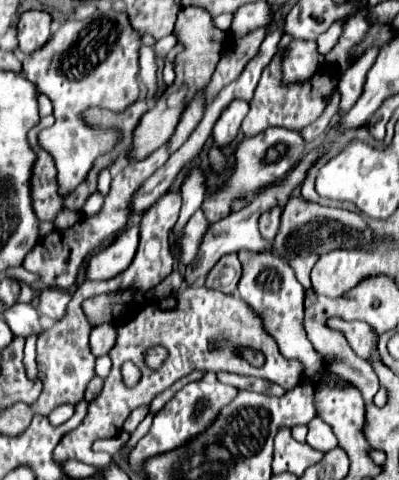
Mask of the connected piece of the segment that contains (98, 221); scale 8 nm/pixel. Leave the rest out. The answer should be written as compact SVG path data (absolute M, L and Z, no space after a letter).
M199 91L195 95L195 99L187 105L187 109L183 111L181 115L181 121L171 137L171 141L163 147L159 147L157 151L153 151L149 157L145 157L143 161L131 161L117 177L113 177L113 183L111 183L111 191L109 195L105 197L105 203L103 203L103 209L101 213L97 213L95 217L83 217L77 225L65 229L65 231L51 231L49 235L41 237L37 241L37 245L31 249L31 253L27 253L25 261L23 261L23 267L27 271L33 271L33 273L39 273L41 275L41 281L45 285L49 285L51 289L69 289L75 285L77 281L77 275L81 271L81 265L83 261L107 239L107 237L113 237L117 233L121 233L121 229L125 229L129 217L131 217L131 199L133 199L133 193L145 183L145 179L149 179L161 165L165 165L165 161L169 159L171 153L175 153L183 143L185 139L191 135L191 131L199 125L201 117L205 113L205 101L203 101L203 91Z

